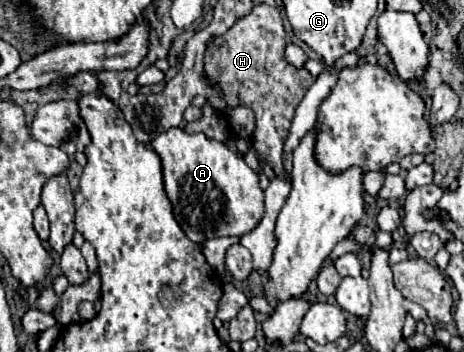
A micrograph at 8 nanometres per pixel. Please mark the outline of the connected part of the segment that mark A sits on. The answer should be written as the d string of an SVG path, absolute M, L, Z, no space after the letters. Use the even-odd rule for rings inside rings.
M182 128L168 130L152 140L154 152L162 160L162 178L168 200L172 202L172 212L184 234L196 242L204 244L206 240L220 238L220 236L246 236L250 230L258 226L264 216L264 192L258 184L258 174L244 162L244 158L222 142L208 140L204 134L184 134Z

